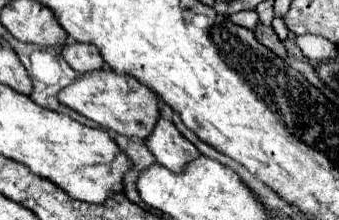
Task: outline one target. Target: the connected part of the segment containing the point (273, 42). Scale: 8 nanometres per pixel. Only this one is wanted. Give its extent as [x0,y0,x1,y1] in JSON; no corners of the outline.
[255,24,287,58]

